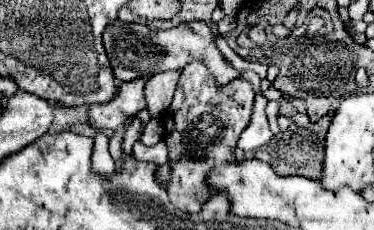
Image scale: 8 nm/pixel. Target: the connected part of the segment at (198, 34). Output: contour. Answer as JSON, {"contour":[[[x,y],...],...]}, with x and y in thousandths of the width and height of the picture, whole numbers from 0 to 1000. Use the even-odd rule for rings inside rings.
{"contour":[[[305,87],[283,113],[273,174],[278,174],[289,261],[299,278],[305,330],[326,357],[358,348],[369,330],[401,339],[401,330],[439,313],[439,304],[471,304],[471,296],[487,304],[497,287],[497,270],[508,270],[519,252],[535,252],[535,261],[545,261],[545,278],[556,278],[556,296],[561,296],[561,313],[572,313],[583,365],[610,365],[615,348],[636,339],[636,304],[610,287],[599,243],[567,191],[561,122],[535,87],[519,87],[508,104],[487,104],[487,113],[460,122],[449,139],[433,139],[433,174],[422,174],[417,148],[406,148],[385,104]]]}

